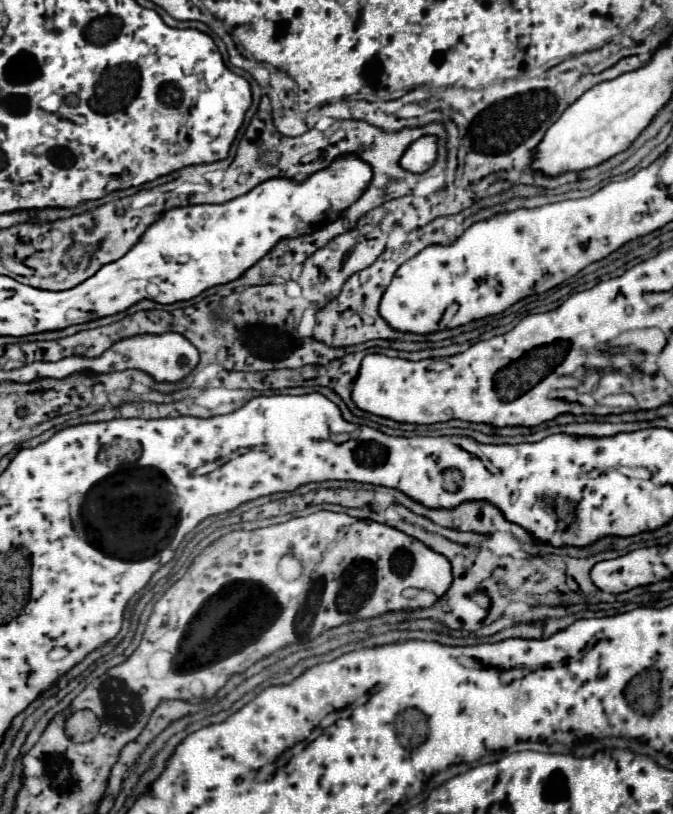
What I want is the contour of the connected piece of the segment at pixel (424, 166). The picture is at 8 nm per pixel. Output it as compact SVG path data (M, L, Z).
M424 136L404 152L400 164L412 172L424 172L434 164L434 160L436 160L436 138Z

